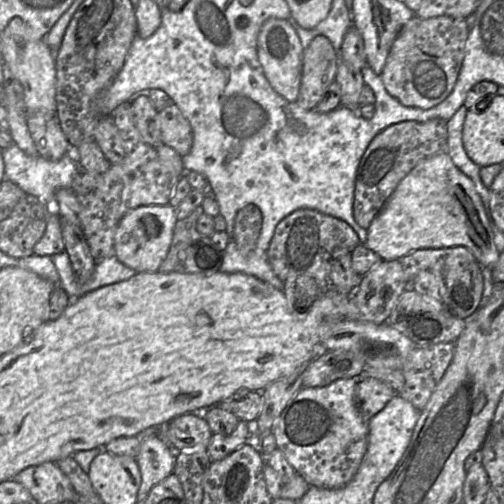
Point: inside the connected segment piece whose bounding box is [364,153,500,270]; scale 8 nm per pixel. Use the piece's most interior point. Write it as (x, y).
(435, 205)

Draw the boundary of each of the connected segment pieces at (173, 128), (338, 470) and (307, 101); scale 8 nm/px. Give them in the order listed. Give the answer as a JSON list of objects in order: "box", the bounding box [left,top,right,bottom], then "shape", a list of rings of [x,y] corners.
[{"box":[157,103,193,157],"shape":[[[173,103],[157,113],[162,143],[174,149],[181,157],[187,155],[193,144],[189,121]]]},{"box":[272,377,368,489],"shape":[[[360,377],[341,378],[333,381],[327,386],[323,387],[303,387],[295,395],[293,399],[289,401],[285,409],[282,411],[277,421],[275,422],[272,432],[275,436],[277,449],[281,450],[287,459],[287,461],[293,466],[296,472],[301,475],[310,486],[326,488],[326,489],[338,489],[348,484],[355,474],[357,473],[362,459],[367,451],[368,447],[368,421],[363,418],[355,403],[355,388]]]},{"box":[297,36,340,110],"shape":[[[325,36],[315,37],[309,46],[303,50],[302,77],[297,103],[306,110],[315,109],[328,87],[335,81],[340,60],[340,53],[333,48],[330,40]]]}]

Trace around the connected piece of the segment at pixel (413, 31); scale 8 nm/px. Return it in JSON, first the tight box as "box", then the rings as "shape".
{"box":[380,16,470,109],"shape":[[[440,16],[429,19],[413,17],[392,43],[380,75],[387,92],[402,105],[430,109],[452,92],[465,56],[470,20]]]}

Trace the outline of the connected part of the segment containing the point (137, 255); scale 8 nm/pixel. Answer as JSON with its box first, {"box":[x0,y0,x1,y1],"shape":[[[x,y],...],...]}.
{"box":[114,205,175,272],"shape":[[[144,205],[127,212],[118,223],[114,237],[114,253],[127,267],[140,272],[157,272],[170,249],[175,224],[175,208],[167,205]]]}

